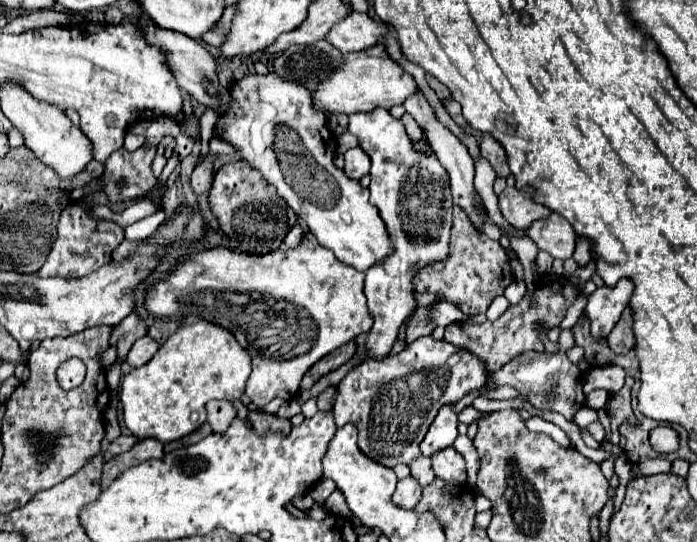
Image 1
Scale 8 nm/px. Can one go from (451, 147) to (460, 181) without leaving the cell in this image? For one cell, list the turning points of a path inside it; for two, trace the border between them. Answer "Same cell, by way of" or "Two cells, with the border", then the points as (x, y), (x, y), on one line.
Same cell, by way of (454, 167)

